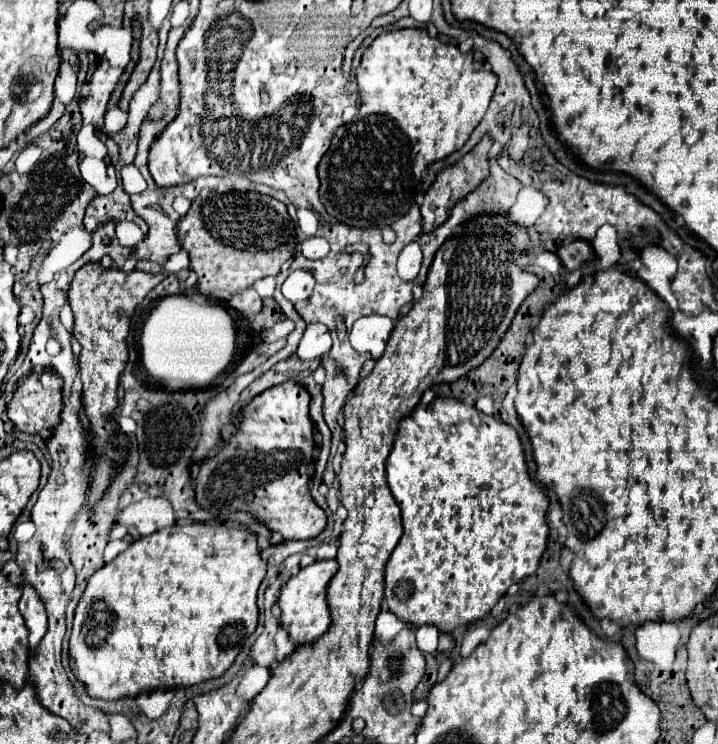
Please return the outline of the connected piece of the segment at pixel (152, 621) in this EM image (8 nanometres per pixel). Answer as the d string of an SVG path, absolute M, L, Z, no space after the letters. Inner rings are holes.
M173 524L169 528L163 528L155 534L143 536L135 540L125 552L121 552L115 560L99 568L95 572L79 598L79 604L75 608L75 620L73 630L69 638L69 666L75 674L75 678L85 684L87 694L101 700L119 700L119 698L135 698L141 692L153 692L153 690L171 690L171 688L187 688L205 680L213 680L225 674L225 670L233 664L237 654L241 652L245 640L255 632L259 622L259 608L257 608L257 590L261 580L265 578L265 562L259 556L257 548L257 536L247 528L231 528L225 524Z

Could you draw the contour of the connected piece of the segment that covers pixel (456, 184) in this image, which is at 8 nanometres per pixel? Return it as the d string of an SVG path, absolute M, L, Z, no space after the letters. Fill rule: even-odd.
M485 136L467 156L463 156L457 164L453 164L451 168L445 168L443 172L437 174L437 180L433 182L433 186L427 190L425 200L421 204L421 216L423 216L423 232L431 232L437 228L437 224L443 224L449 218L451 208L461 202L469 192L473 192L487 176L489 176L489 160L487 154L491 150L493 142L489 136ZM431 204L435 204L435 212L431 212Z

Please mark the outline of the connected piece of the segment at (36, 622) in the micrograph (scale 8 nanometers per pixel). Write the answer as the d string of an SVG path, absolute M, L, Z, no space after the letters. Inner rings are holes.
M21 584L21 600L19 600L19 610L25 618L25 624L29 628L29 644L31 648L35 648L41 638L47 632L47 614L45 614L45 606L39 600L35 588L31 588L31 584Z

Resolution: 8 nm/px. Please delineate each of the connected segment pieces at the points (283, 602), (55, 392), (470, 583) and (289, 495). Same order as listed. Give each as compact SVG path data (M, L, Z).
M315 560L313 564L299 570L281 590L279 606L281 606L281 626L287 630L289 638L295 644L305 644L317 640L327 632L331 624L331 612L327 604L327 586L337 572L337 560Z
M43 372L43 374L31 374L23 378L9 404L7 404L7 416L15 424L17 430L25 434L37 434L41 428L55 428L59 424L59 414L63 410L63 400L61 400L61 388L63 388L63 378L57 376L55 372Z
M437 398L429 406L419 404L411 416L399 422L399 432L397 432L393 450L387 458L387 484L395 502L401 508L401 520L403 520L403 536L399 544L395 546L385 568L385 604L389 612L393 612L399 620L407 624L415 624L417 628L429 624L429 626L435 626L439 632L451 634L457 626L465 626L469 622L485 618L489 610L497 604L497 600L505 596L511 584L523 580L525 576L531 576L537 570L541 554L545 552L547 536L549 536L549 528L545 522L545 510L549 506L549 500L529 478L523 446L513 426L479 412L475 406L467 406L453 398Z
M287 380L255 396L241 410L239 428L233 434L231 442L223 446L215 456L203 460L203 464L199 466L199 474L195 478L195 502L211 514L237 510L251 512L271 532L279 532L285 540L307 540L319 536L327 524L327 516L309 494L307 468L311 464L311 452L315 448L309 400L311 396L307 388L303 388L303 384L295 384L293 380Z

